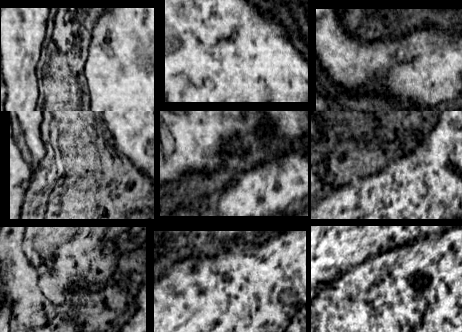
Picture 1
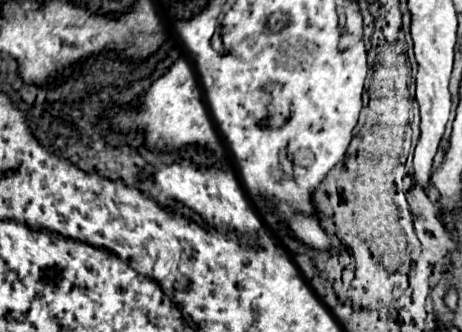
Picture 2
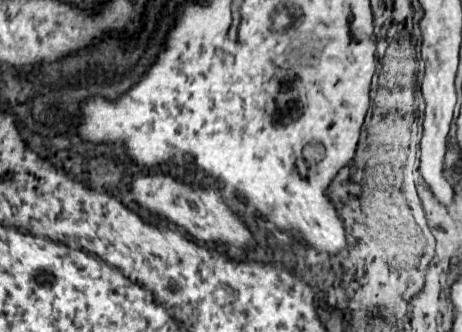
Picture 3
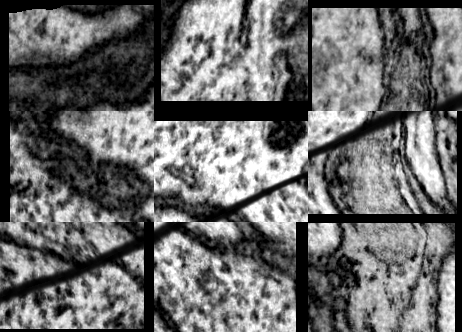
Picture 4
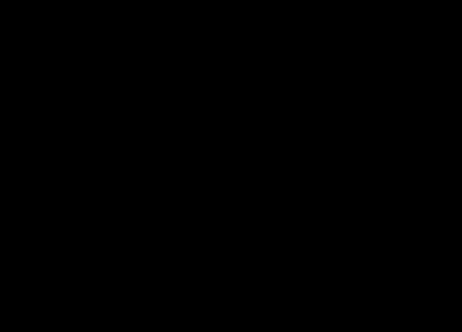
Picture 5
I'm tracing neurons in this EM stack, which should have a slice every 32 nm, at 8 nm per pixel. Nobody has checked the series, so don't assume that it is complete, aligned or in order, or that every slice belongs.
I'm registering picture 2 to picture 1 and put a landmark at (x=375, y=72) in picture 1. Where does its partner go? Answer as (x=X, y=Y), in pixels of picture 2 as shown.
(x=109, y=57)

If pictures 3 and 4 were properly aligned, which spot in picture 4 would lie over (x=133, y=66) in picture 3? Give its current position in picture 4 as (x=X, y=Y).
(x=146, y=85)

